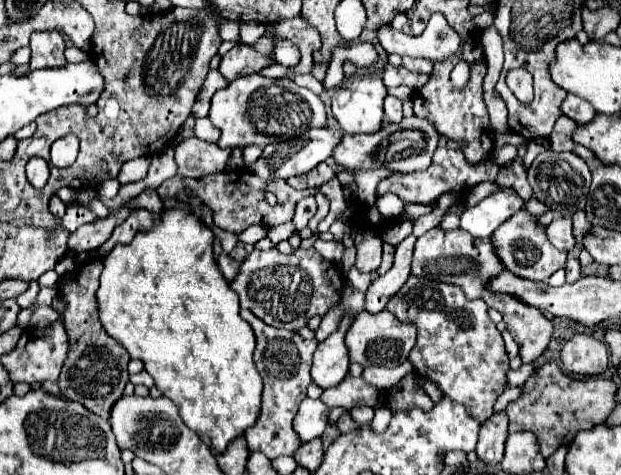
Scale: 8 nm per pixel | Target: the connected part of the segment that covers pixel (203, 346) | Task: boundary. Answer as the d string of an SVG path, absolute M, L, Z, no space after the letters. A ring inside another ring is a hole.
M171 208L163 210L163 220L159 226L153 226L149 232L139 232L129 244L117 244L107 256L105 256L105 268L101 272L101 286L97 290L97 302L99 302L99 316L101 324L111 334L119 344L129 352L131 358L139 358L145 362L145 370L153 376L155 386L161 390L163 396L167 396L175 406L179 406L179 414L183 422L197 434L207 434L211 438L211 446L217 452L225 452L231 440L239 438L245 434L247 428L251 428L263 406L263 380L255 368L253 362L253 352L255 352L255 334L251 326L239 316L239 298L237 294L229 288L229 282L223 278L215 258L213 258L213 232L203 226L191 212L181 210L181 208Z

